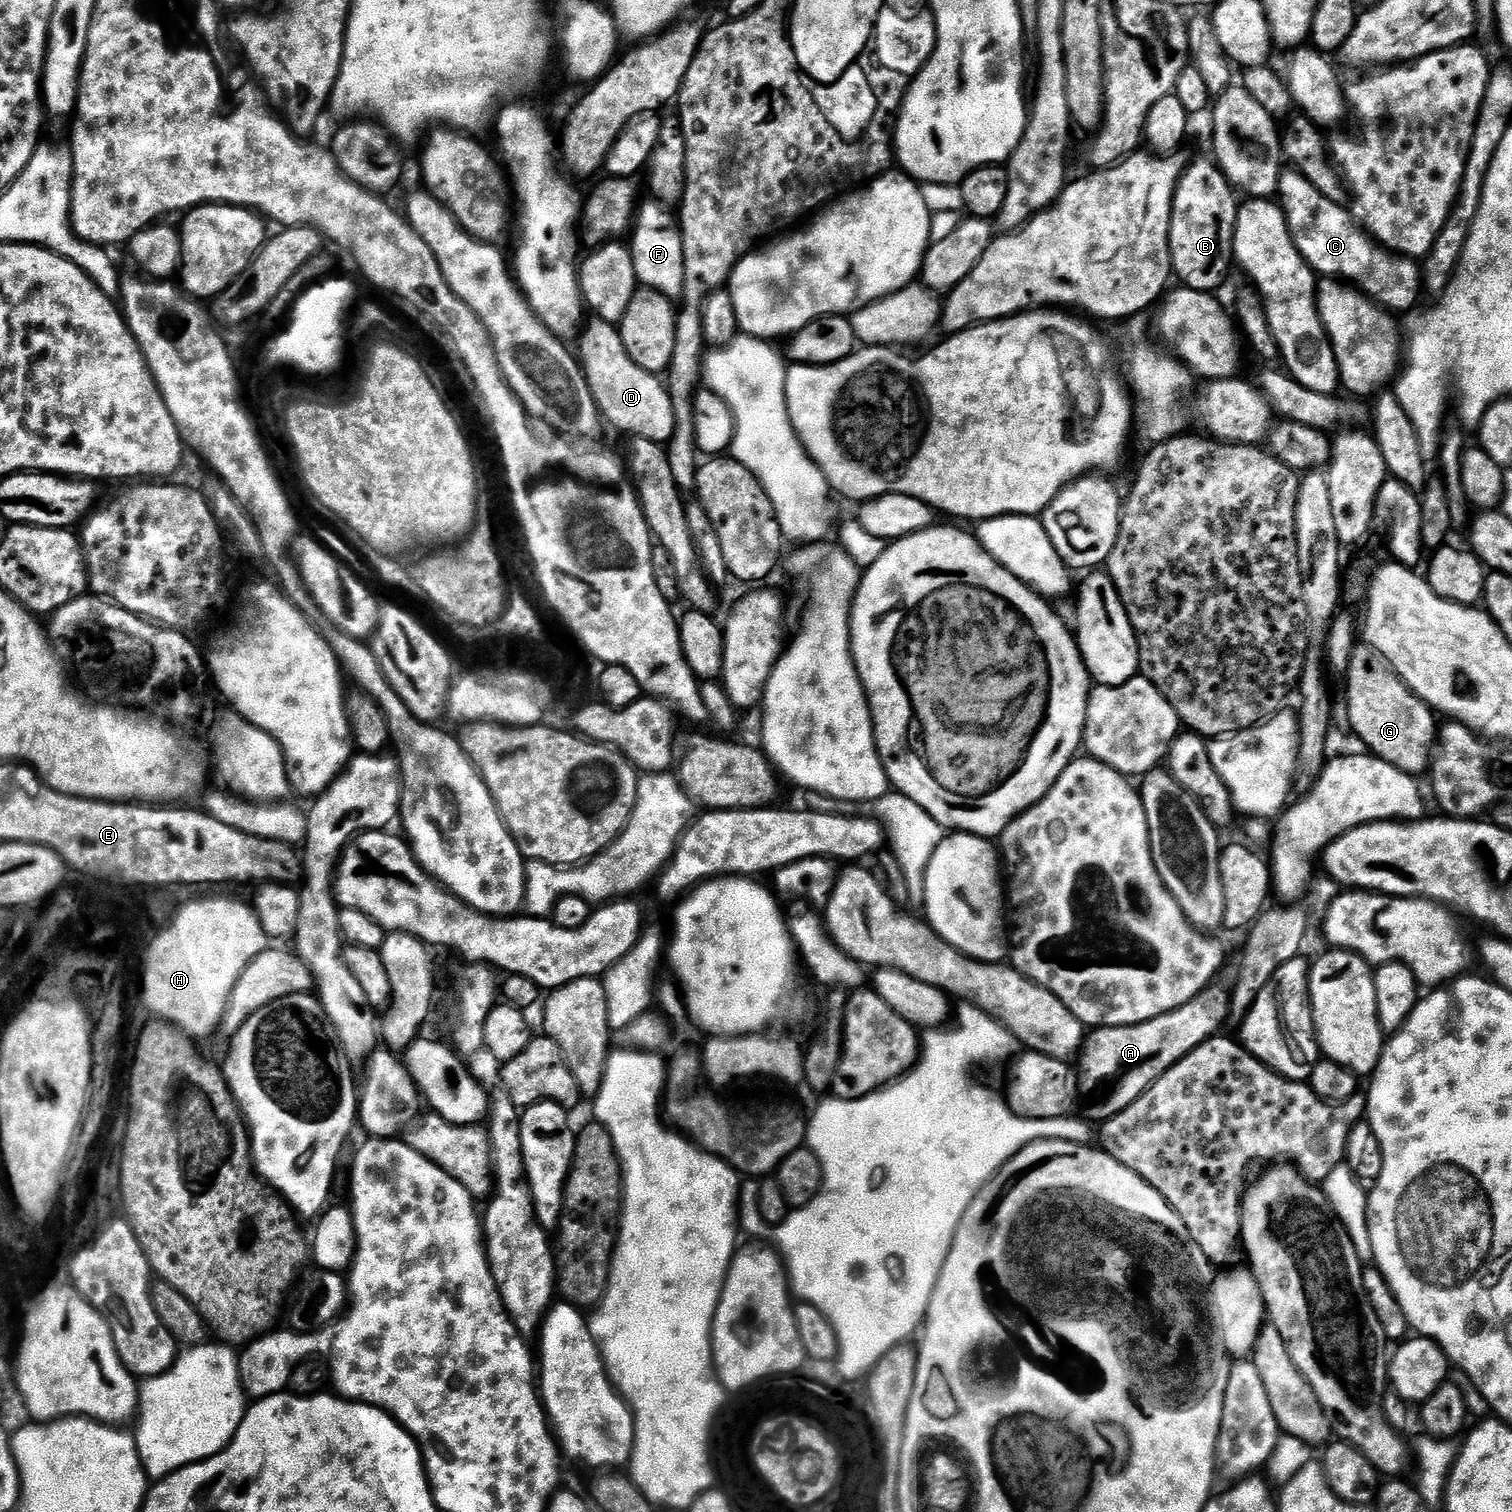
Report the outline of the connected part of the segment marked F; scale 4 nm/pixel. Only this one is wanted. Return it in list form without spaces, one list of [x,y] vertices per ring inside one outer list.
[[[656,202],[651,203],[645,208],[643,205],[630,232],[630,249],[634,270],[637,272],[637,281],[643,287],[658,290],[669,300],[676,302],[684,292],[684,283],[689,283],[690,280],[684,265],[684,247],[680,237],[680,225],[677,217],[667,207]]]

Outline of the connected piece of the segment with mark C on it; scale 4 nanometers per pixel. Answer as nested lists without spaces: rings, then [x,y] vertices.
[[[1295,170],[1281,171],[1278,203],[1284,209],[1294,242],[1313,272],[1324,278],[1351,282],[1393,313],[1408,312],[1415,306],[1422,285],[1421,265],[1413,257],[1397,254],[1377,243],[1356,223],[1356,217],[1344,204],[1326,198]]]

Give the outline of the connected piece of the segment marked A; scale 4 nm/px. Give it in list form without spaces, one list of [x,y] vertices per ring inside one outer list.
[[[1209,986],[1200,995],[1194,997],[1189,1004],[1183,1004],[1178,1010],[1167,1012],[1164,1016],[1154,1018],[1150,1022],[1142,1022],[1134,1026],[1118,1026],[1117,1028],[1098,1028],[1087,1033],[1086,1039],[1078,1053],[1078,1092],[1088,1096],[1087,1119],[1092,1122],[1103,1122],[1114,1118],[1126,1106],[1130,1106],[1144,1091],[1154,1083],[1166,1070],[1170,1070],[1186,1054],[1190,1054],[1199,1044],[1205,1044],[1221,1031],[1224,1019],[1230,1016],[1230,1000],[1224,996],[1217,986]]]

